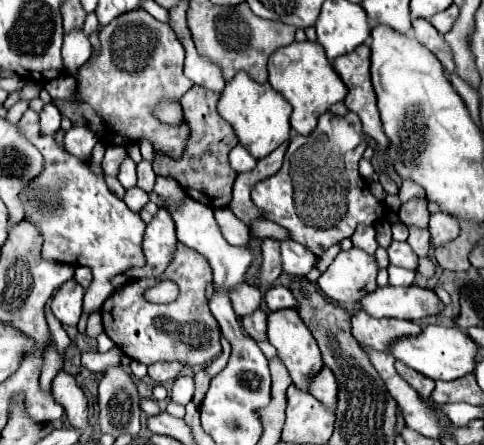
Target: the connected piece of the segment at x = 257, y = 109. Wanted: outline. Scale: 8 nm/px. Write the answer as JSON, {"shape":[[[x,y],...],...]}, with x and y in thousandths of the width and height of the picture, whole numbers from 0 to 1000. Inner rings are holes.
{"shape":[[[492,162],[475,184],[467,184],[467,198],[459,202],[459,220],[450,229],[450,252],[455,261],[479,279],[492,319],[533,360],[566,342],[583,319],[595,315],[599,306],[599,252],[603,238],[595,234],[583,211],[562,202],[562,193],[537,189],[521,180],[508,162]]]}

